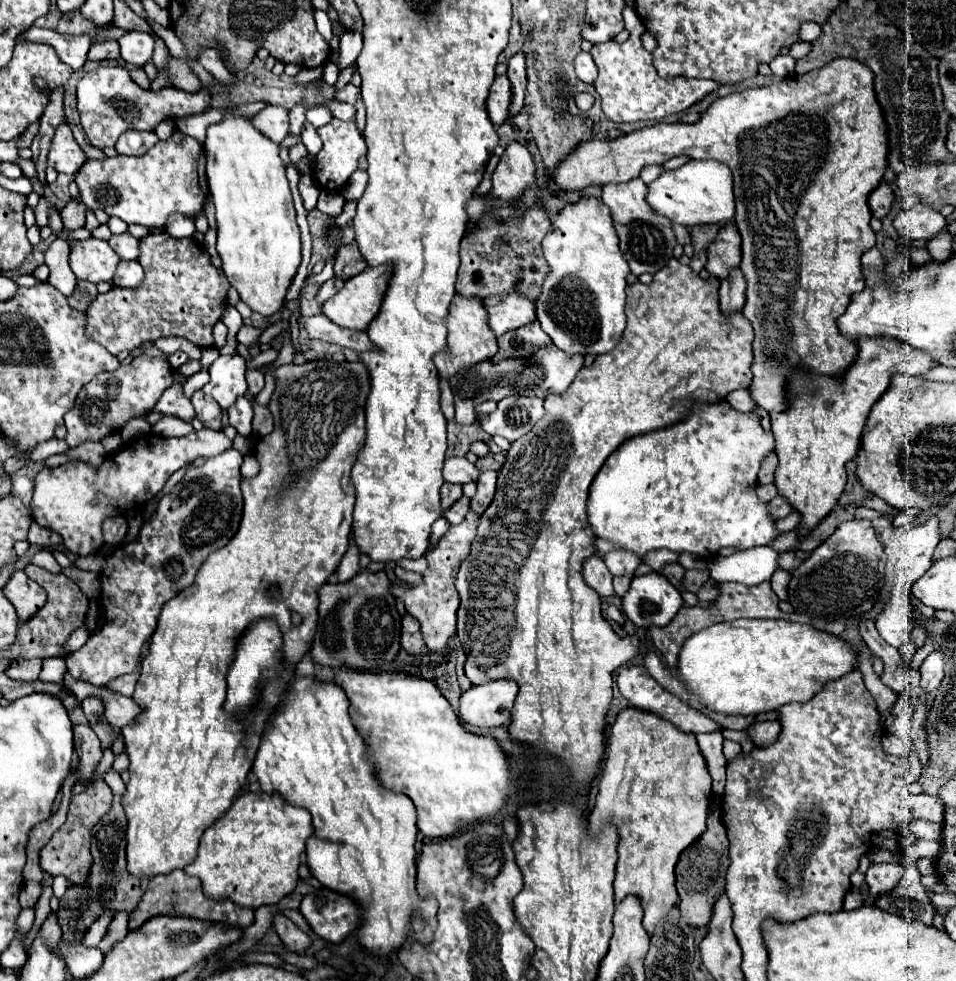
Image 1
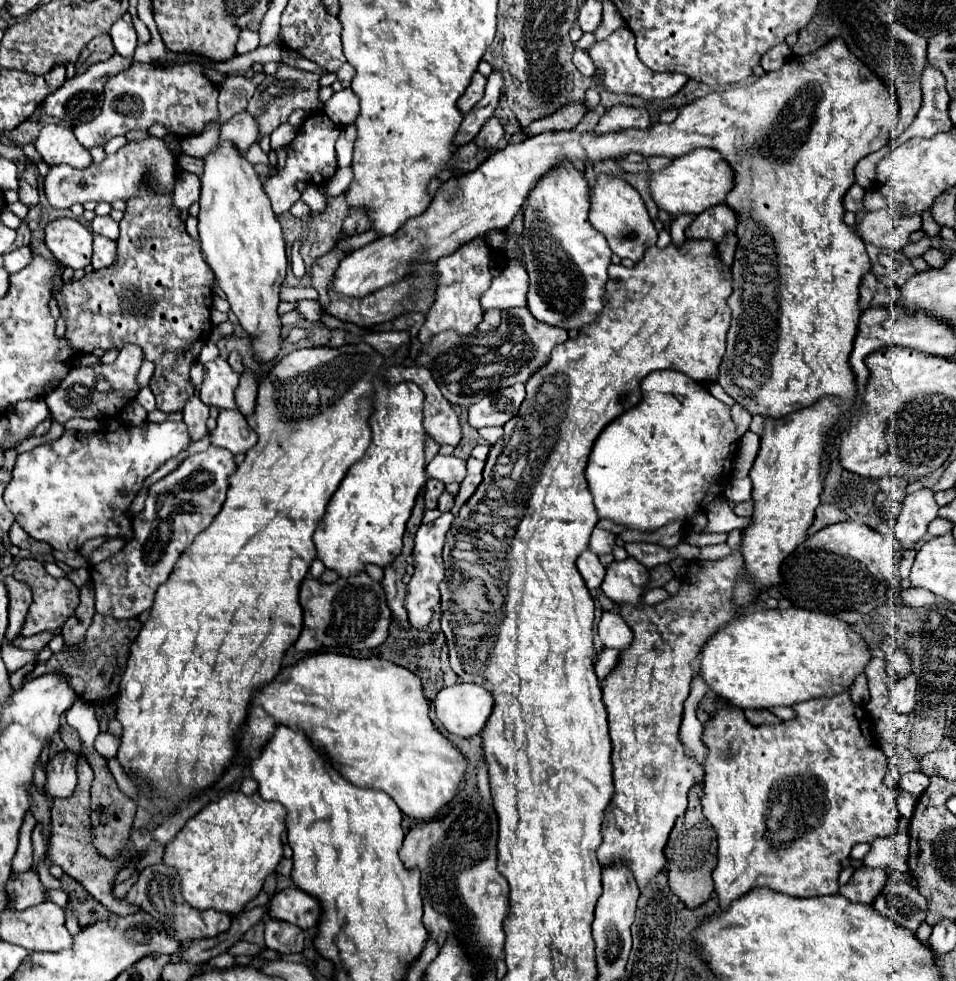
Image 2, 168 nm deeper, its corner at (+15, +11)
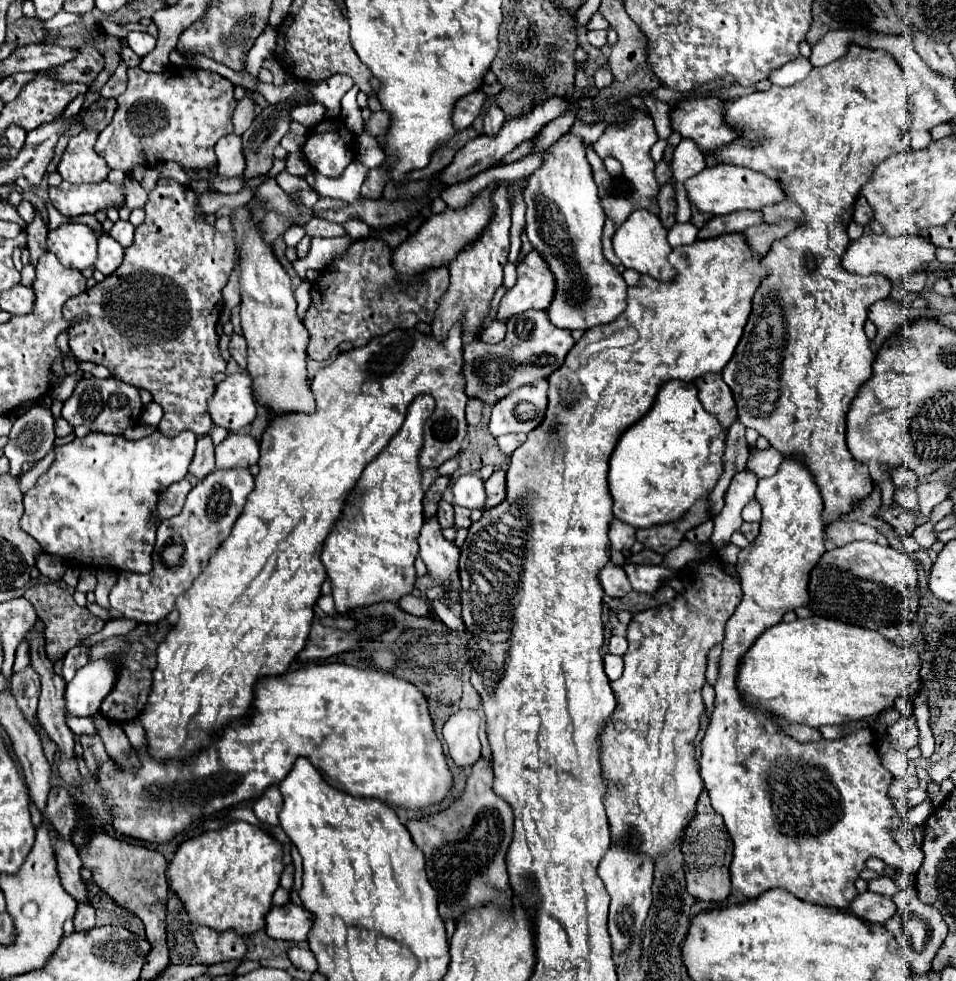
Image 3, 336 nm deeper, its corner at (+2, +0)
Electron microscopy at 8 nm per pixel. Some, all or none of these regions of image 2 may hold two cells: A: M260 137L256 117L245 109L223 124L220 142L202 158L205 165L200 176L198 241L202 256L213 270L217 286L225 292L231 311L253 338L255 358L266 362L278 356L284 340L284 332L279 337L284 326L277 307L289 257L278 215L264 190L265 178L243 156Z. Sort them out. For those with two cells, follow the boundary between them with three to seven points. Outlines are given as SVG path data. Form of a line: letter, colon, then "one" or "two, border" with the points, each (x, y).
A: two, border (220, 141), (230, 139), (242, 153)

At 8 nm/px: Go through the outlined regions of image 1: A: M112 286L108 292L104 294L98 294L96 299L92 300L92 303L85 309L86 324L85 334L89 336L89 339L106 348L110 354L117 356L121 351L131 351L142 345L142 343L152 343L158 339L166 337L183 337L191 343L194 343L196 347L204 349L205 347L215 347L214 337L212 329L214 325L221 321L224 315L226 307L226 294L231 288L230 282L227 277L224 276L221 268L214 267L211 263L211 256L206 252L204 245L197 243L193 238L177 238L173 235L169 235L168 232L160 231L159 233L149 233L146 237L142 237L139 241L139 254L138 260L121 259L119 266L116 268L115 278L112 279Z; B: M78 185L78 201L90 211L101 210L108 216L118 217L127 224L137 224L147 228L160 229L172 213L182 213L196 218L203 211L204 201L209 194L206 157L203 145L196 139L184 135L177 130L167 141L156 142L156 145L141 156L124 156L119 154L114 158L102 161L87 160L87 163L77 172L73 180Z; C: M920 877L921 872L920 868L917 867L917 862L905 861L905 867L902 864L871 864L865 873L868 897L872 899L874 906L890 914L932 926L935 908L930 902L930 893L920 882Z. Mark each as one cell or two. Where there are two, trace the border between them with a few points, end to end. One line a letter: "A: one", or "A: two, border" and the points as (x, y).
A: two, border (137, 260), (143, 269), (142, 281), (137, 286), (132, 287), (113, 286)
B: one
C: two, border (904, 867), (900, 880), (890, 890), (880, 894), (873, 902)

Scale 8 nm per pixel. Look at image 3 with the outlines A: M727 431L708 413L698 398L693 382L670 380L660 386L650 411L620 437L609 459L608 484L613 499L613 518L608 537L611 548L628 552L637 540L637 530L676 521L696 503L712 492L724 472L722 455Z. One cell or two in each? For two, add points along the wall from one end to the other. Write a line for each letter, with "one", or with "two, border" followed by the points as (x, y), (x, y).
A: two, border (613, 516), (615, 515), (637, 529)

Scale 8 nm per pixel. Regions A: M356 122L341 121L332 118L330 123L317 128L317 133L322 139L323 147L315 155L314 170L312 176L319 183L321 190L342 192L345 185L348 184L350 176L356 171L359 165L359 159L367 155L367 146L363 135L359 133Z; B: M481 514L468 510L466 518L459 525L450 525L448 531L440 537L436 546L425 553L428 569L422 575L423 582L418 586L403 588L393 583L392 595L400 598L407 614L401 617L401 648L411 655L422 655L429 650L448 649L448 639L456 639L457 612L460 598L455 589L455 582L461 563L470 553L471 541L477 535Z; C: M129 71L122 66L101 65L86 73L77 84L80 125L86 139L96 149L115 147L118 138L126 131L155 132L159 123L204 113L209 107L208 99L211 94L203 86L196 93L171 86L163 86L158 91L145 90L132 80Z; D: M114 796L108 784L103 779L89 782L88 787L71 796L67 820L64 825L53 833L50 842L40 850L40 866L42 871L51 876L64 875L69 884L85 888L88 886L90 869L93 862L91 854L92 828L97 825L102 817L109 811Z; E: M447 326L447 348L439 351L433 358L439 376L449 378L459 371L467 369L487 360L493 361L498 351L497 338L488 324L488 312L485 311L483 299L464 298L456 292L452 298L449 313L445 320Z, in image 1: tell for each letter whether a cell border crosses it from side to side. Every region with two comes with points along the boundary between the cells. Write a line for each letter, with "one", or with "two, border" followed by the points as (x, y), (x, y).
A: one
B: two, border (407, 614), (409, 613), (419, 624), (420, 633), (428, 650)
C: one
D: one
E: one

